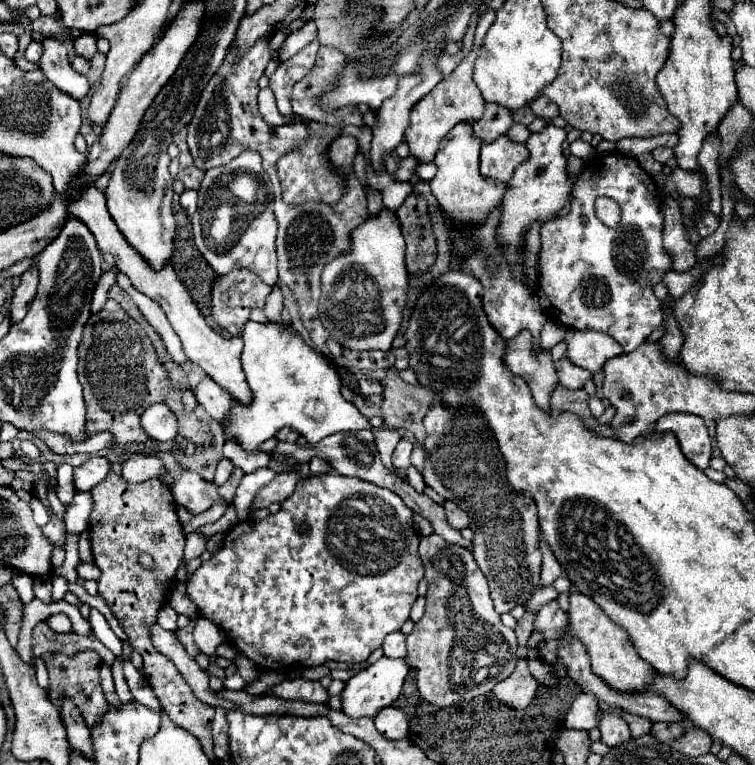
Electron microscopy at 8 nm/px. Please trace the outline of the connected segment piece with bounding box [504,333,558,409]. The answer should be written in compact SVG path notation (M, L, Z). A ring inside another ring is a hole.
M518 333L508 341L508 355L504 361L514 375L528 383L536 405L546 409L550 405L552 391L558 387L550 351L542 347L536 349L536 345L532 345L532 333ZM536 353L540 353L540 357L536 357Z

